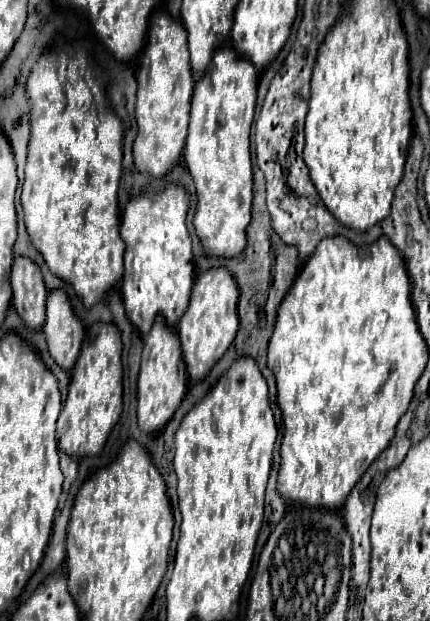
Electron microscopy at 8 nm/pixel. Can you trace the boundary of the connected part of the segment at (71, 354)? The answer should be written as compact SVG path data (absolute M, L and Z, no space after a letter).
M65 290L49 292L47 320L45 320L43 332L47 336L51 358L63 370L71 372L71 368L77 362L77 356L81 352L85 328L83 328L81 320L77 318L77 314L73 312L73 306L71 306Z

